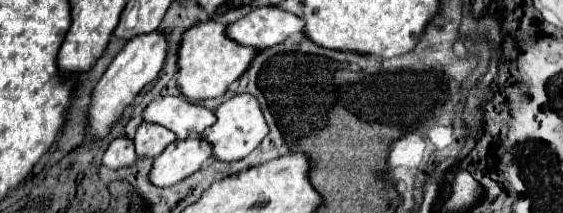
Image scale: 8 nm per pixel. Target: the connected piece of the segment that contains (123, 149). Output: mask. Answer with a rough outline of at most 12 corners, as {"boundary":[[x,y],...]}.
{"boundary":[[114,139],[102,163],[120,169],[136,161],[134,141]]}

